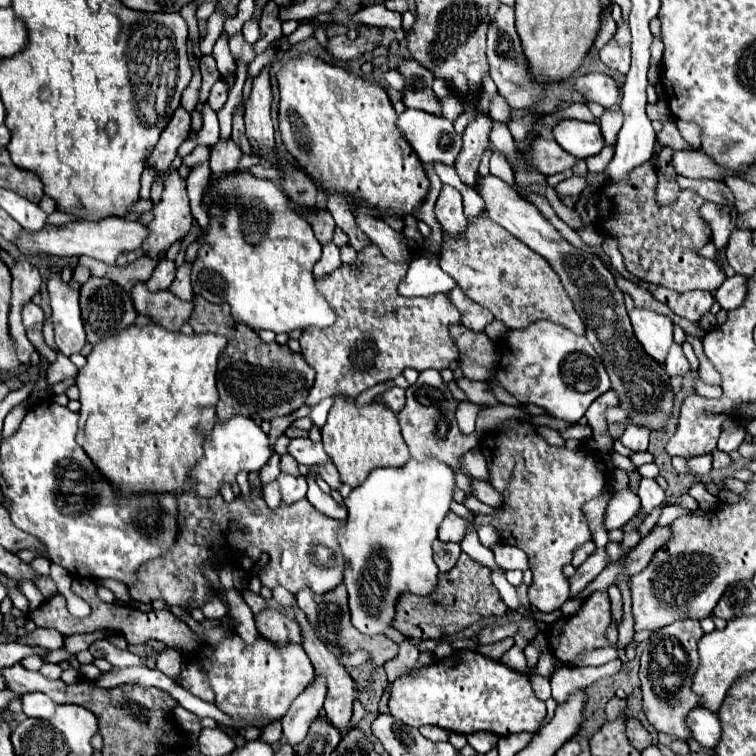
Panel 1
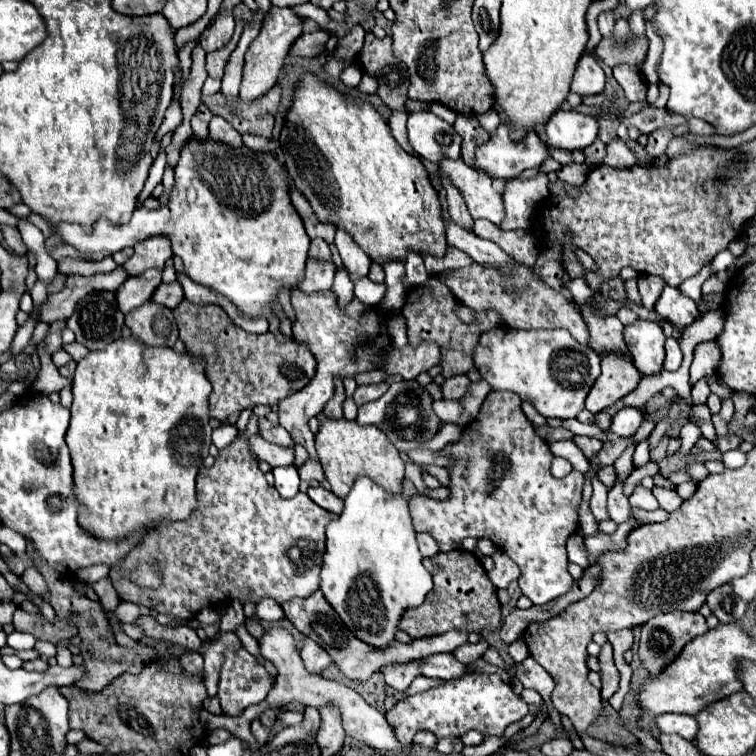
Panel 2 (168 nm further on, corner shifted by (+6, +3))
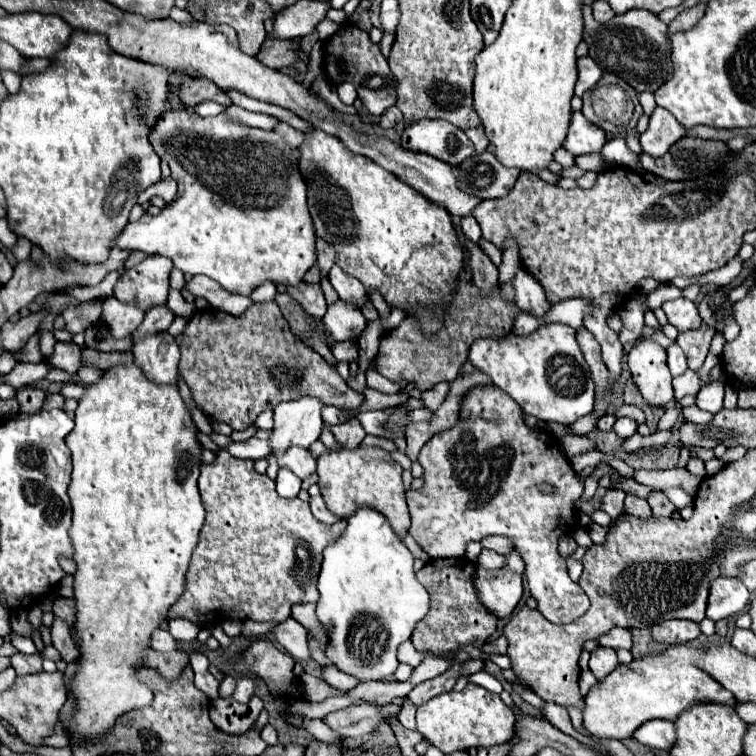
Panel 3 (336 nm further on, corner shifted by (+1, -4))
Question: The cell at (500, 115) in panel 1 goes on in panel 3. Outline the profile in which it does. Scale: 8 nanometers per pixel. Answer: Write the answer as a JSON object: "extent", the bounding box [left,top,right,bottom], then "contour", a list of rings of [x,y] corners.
{"extent":[458,151,520,199],"contour":[[[486,151],[468,157],[458,165],[458,189],[478,199],[498,199],[506,197],[514,187],[520,171],[508,169],[498,163],[498,159]]]}

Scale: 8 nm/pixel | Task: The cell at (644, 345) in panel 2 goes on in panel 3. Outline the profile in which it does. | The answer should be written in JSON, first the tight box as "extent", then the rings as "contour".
{"extent":[628,341,674,407],"contour":[[[640,341],[628,353],[632,379],[650,407],[664,407],[674,399],[672,375],[666,365],[666,351],[654,341]]]}

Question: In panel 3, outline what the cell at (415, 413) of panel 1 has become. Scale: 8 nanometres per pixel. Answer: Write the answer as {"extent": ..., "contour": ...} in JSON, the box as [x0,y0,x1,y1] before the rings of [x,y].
{"extent":[358,407,410,439],"contour":[[[388,407],[382,411],[366,411],[358,415],[358,421],[366,429],[366,433],[388,437],[388,439],[392,439],[392,435],[404,435],[402,433],[404,425],[410,423],[408,411],[400,407]]]}

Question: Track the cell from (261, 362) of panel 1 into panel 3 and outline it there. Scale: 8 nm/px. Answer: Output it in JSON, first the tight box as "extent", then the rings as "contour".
{"extent":[176,301,364,429],"contour":[[[274,301],[268,303],[252,303],[242,315],[234,317],[226,311],[204,309],[196,311],[184,333],[176,337],[180,347],[180,375],[184,383],[192,391],[194,403],[214,421],[224,421],[232,429],[248,429],[254,419],[268,409],[274,409],[282,401],[292,401],[294,391],[298,397],[316,397],[324,405],[340,407],[340,409],[356,409],[362,405],[364,395],[352,391],[338,371],[326,363],[314,349],[306,347],[296,335],[290,333],[286,319],[282,317],[278,305]]]}

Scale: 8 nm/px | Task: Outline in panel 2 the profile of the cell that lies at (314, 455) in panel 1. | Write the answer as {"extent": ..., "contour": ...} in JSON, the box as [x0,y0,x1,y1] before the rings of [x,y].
{"extent":[259,418,295,448],"contour":[[[259,418],[259,434],[267,442],[273,442],[277,446],[283,446],[283,448],[293,448],[295,446],[289,432],[285,428],[281,428],[281,426],[273,426],[267,418]]]}

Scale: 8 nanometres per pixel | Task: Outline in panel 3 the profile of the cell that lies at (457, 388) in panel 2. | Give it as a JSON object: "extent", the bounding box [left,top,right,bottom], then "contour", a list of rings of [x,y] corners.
{"extent":[420,383,450,411],"contour":[[[438,383],[438,385],[434,385],[432,389],[424,391],[424,393],[420,395],[424,409],[430,409],[430,411],[438,409],[438,407],[442,405],[442,401],[444,401],[444,397],[446,397],[448,389],[450,389],[450,385],[448,385],[448,383]]]}

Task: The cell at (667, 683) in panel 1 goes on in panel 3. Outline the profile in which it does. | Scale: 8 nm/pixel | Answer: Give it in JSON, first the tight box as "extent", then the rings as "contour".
{"extent":[652,619,700,645],"contour":[[[670,619],[654,625],[652,635],[656,641],[676,645],[676,643],[686,643],[696,639],[700,635],[700,627],[698,623],[692,623],[686,619]]]}

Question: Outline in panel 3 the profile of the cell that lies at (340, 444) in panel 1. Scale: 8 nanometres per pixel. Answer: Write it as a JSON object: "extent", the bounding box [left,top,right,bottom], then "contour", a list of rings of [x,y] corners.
{"extent":[318,447,410,539],"contour":[[[340,447],[338,451],[330,451],[318,457],[318,485],[326,507],[340,519],[348,519],[350,513],[356,513],[360,507],[370,507],[386,517],[386,521],[400,539],[404,539],[404,535],[408,533],[410,515],[404,497],[402,467],[394,463],[388,451],[374,447],[370,449]]]}

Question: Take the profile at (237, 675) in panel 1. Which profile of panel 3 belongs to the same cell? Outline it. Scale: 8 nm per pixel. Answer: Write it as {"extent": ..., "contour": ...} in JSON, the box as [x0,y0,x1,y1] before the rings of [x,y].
{"extent":[234,677,254,703],"contour":[[[236,677],[236,689],[234,689],[234,699],[238,703],[248,703],[248,699],[254,693],[254,679],[252,677]]]}

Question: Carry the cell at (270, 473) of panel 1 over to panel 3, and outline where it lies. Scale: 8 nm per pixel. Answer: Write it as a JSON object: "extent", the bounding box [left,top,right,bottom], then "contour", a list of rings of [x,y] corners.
{"extent":[168,449,338,627],"contour":[[[224,449],[218,451],[216,459],[206,465],[202,463],[200,465],[200,477],[198,477],[198,489],[200,489],[200,495],[202,495],[202,503],[204,503],[204,509],[206,509],[206,521],[204,521],[204,527],[200,531],[200,541],[192,553],[192,561],[190,561],[190,567],[188,567],[188,575],[186,575],[186,591],[184,595],[178,599],[178,603],[174,603],[168,611],[168,619],[176,619],[176,617],[184,617],[184,619],[190,619],[192,623],[196,623],[198,627],[208,627],[208,621],[210,619],[238,619],[238,621],[246,621],[246,619],[252,619],[252,621],[286,621],[286,617],[290,617],[290,607],[294,603],[316,603],[318,601],[318,589],[316,589],[316,575],[318,575],[318,569],[320,569],[320,563],[322,563],[322,551],[332,543],[336,541],[338,533],[332,525],[322,525],[318,519],[314,519],[314,515],[310,513],[310,507],[308,503],[300,501],[298,497],[296,499],[284,499],[276,493],[276,487],[274,487],[274,481],[268,477],[268,475],[260,475],[254,471],[254,461],[246,461],[246,459],[236,459],[236,457],[230,457],[230,453],[226,453]]]}

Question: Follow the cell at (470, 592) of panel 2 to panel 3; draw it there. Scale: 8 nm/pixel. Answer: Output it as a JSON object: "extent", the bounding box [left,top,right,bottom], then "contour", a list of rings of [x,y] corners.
{"extent":[410,557,498,657],"contour":[[[466,557],[436,561],[432,559],[416,573],[416,579],[430,593],[430,611],[422,621],[418,621],[410,637],[416,651],[436,653],[444,657],[462,645],[482,647],[486,639],[496,631],[498,619],[492,613],[488,613],[476,597],[476,589],[472,583],[474,563],[470,563]]]}

